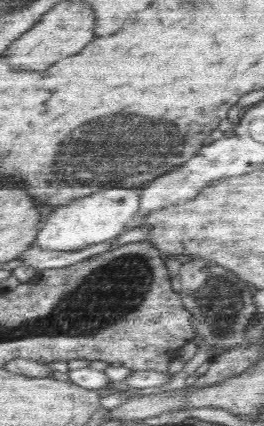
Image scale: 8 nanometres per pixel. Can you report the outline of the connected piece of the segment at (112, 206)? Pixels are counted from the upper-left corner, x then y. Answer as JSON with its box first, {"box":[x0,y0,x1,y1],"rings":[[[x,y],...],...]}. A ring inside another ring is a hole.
{"box":[34,189,140,251],"rings":[[[107,189],[92,193],[90,197],[55,208],[38,229],[34,243],[47,251],[81,251],[89,245],[118,237],[128,221],[139,211],[140,195],[133,189]]]}

